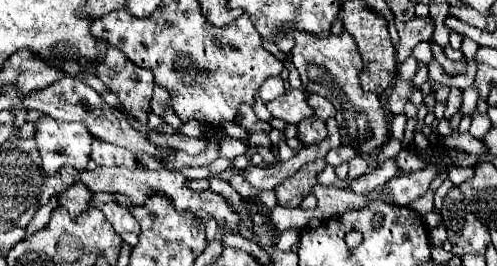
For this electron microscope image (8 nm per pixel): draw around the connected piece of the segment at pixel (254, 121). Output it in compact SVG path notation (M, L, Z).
M241 105L241 109L239 109L239 125L243 125L243 127L249 129L249 131L261 131L261 133L265 133L265 135L269 135L269 133L273 131L273 127L271 127L269 123L261 121L261 119L253 113L253 109L251 109L249 105Z

